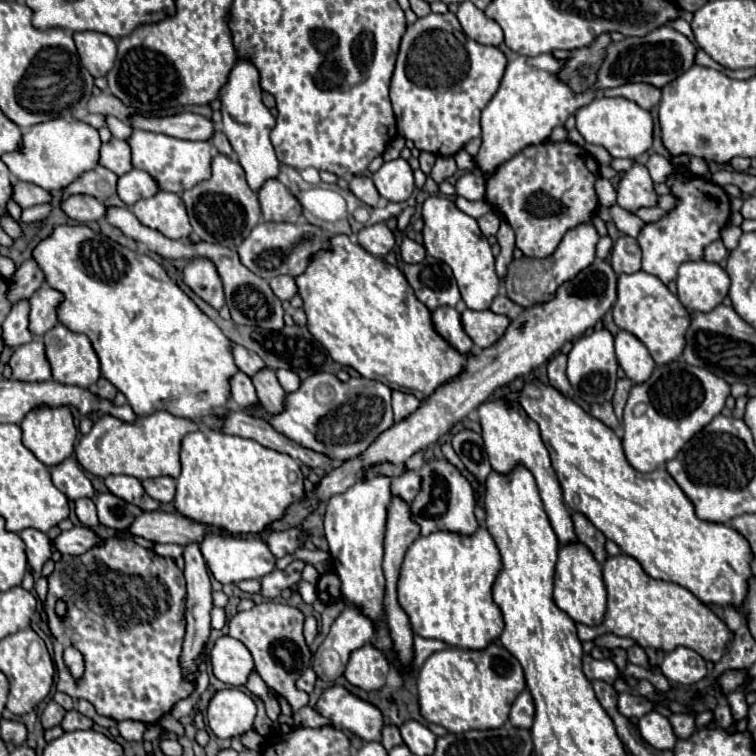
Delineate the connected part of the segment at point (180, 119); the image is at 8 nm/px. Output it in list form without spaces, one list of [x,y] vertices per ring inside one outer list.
[[[181,112],[181,114],[165,116],[165,118],[135,116],[131,118],[131,126],[147,130],[147,132],[161,132],[181,140],[211,140],[215,134],[213,120],[193,112]]]

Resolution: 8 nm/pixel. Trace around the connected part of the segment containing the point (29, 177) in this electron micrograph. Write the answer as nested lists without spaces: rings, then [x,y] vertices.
[[[57,118],[31,126],[31,130],[23,134],[23,148],[19,152],[5,154],[3,162],[17,180],[37,184],[45,190],[63,190],[99,164],[99,150],[101,138],[93,126],[85,122],[67,124],[63,118]]]

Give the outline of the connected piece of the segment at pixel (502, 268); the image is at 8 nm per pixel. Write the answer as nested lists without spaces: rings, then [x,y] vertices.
[[[505,220],[501,222],[501,228],[497,232],[497,242],[501,246],[501,254],[497,258],[497,274],[499,274],[499,278],[503,278],[507,272],[507,264],[511,262],[513,250],[515,250],[515,232],[511,230],[511,226]]]

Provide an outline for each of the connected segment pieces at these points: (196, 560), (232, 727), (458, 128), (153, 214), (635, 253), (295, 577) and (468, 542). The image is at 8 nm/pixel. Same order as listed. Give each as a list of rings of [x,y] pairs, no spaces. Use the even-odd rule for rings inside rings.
[[[187,544],[183,548],[183,560],[185,560],[185,580],[187,580],[187,636],[183,644],[183,656],[181,656],[181,666],[185,670],[187,678],[195,678],[195,666],[197,666],[197,656],[203,652],[205,642],[209,640],[209,612],[213,608],[211,602],[211,582],[209,582],[209,572],[205,566],[205,560],[201,556],[201,550],[197,544]]]
[[[239,688],[219,690],[207,708],[207,724],[217,738],[243,736],[253,730],[257,706],[249,694]]]
[[[453,12],[449,14],[427,14],[415,24],[407,26],[401,48],[397,54],[395,72],[391,78],[391,104],[397,118],[399,134],[407,140],[413,140],[415,148],[431,152],[435,156],[453,156],[459,152],[471,138],[481,134],[479,116],[487,102],[499,88],[499,82],[507,68],[507,56],[497,46],[477,44],[459,26],[459,20]]]
[[[157,192],[155,196],[133,204],[131,210],[143,226],[157,230],[171,240],[191,236],[191,224],[185,212],[185,204],[181,196],[173,192]]]
[[[621,236],[611,250],[611,266],[617,274],[633,274],[641,270],[641,248],[635,238]]]
[[[293,560],[285,570],[273,570],[269,576],[261,578],[261,594],[267,598],[277,598],[285,588],[301,582],[301,572],[307,566],[303,560]]]
[[[483,526],[473,536],[453,532],[419,536],[403,560],[397,602],[405,608],[413,632],[421,638],[441,640],[461,650],[485,650],[503,630],[501,610],[491,598],[497,572],[501,572],[501,556],[495,540]]]

